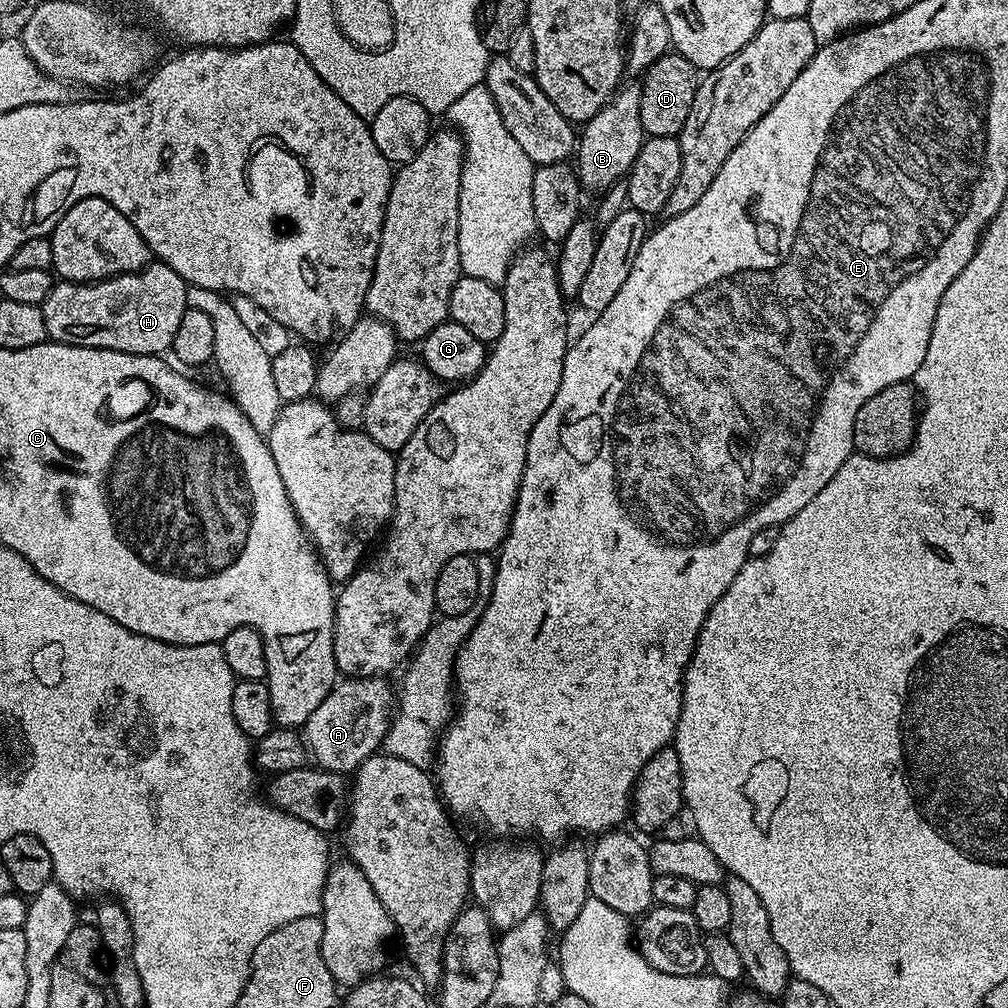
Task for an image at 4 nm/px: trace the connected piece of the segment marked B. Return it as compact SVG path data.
M639 83L628 84L616 89L611 100L604 105L594 118L583 125L578 136L574 153L574 171L580 177L585 189L593 188L596 194L603 193L611 184L621 183L632 170L632 164L638 158L638 150L642 150L646 139L639 114L640 91Z

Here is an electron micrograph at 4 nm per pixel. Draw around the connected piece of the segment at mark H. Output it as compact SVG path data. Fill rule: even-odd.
M159 262L149 263L139 272L109 276L107 280L60 280L53 283L42 305L48 340L139 356L160 356L171 349L182 314L189 307L188 288L187 280Z

